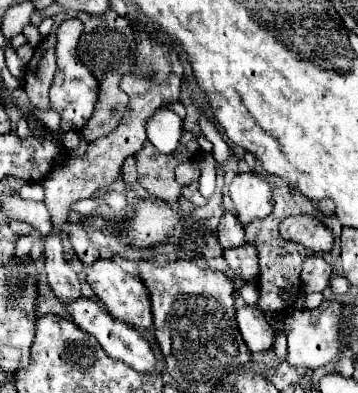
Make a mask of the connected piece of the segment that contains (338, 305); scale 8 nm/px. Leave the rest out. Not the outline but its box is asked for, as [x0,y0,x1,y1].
[284,298,342,368]

